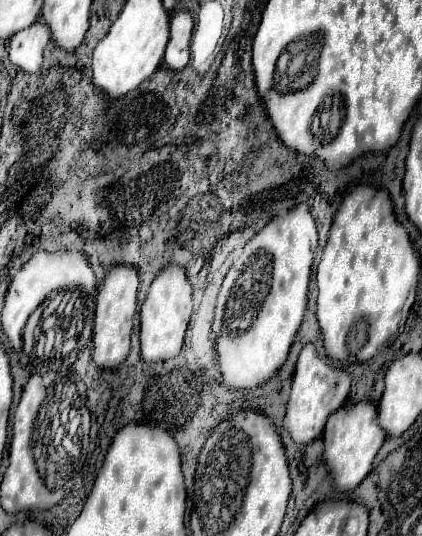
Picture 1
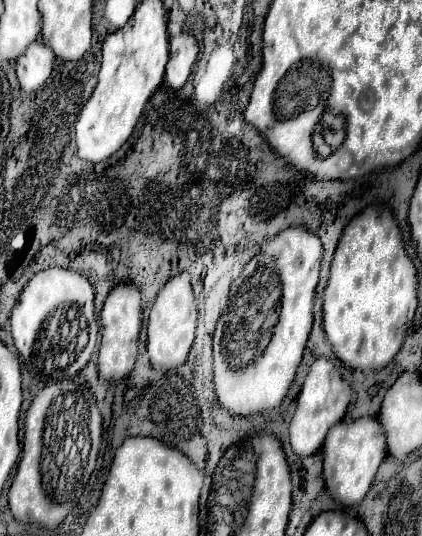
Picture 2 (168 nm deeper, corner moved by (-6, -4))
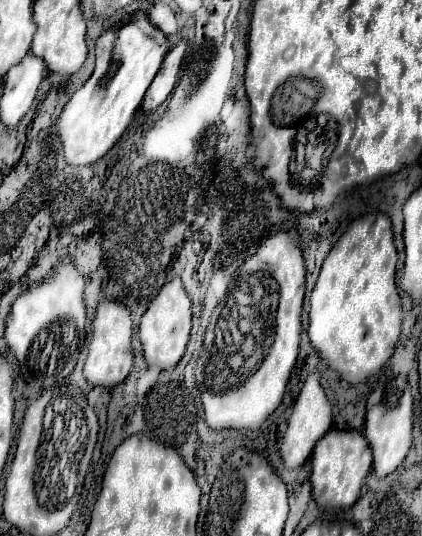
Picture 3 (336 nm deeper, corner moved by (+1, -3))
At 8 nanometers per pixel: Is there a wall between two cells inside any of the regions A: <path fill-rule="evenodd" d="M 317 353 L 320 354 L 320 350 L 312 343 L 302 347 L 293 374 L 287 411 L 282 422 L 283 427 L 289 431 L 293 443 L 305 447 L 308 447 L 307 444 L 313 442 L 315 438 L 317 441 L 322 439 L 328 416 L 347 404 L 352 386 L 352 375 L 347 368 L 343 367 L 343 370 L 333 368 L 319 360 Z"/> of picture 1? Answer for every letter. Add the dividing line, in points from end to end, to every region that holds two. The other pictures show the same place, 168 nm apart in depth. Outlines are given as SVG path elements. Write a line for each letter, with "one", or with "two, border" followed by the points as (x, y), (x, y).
A: one

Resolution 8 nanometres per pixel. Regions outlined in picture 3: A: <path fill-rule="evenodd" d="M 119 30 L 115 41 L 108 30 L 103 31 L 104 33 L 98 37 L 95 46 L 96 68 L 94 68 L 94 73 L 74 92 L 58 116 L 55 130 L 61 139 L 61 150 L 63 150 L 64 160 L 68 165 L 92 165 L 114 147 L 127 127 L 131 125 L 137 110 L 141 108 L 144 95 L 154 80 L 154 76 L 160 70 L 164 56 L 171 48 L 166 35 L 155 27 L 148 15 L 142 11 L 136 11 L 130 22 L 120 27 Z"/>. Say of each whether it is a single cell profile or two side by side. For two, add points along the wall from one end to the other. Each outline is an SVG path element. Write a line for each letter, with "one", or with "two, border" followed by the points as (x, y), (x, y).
A: one

